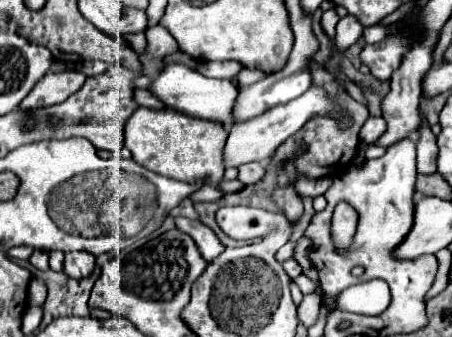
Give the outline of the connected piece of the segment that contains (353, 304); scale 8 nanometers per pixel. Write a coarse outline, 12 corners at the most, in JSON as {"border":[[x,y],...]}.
{"border":[[381,279],[353,285],[337,307],[381,315],[391,303]]}

